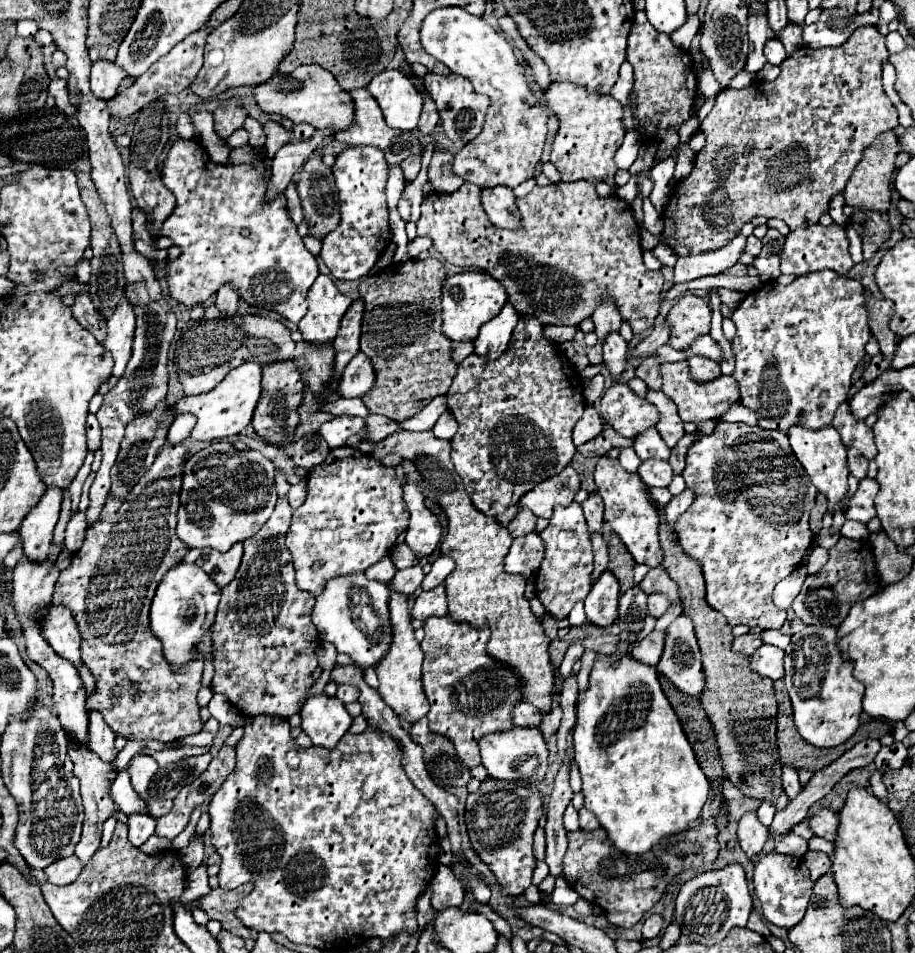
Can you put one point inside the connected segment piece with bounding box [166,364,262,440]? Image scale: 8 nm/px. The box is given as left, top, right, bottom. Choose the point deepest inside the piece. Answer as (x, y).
(227, 410)

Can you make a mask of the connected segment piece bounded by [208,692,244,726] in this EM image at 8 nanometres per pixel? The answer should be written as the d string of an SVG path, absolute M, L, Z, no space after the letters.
M214 692L210 704L208 704L210 714L220 722L220 724L230 724L230 726L242 726L244 724L244 716L238 714L238 710L226 700L226 696Z

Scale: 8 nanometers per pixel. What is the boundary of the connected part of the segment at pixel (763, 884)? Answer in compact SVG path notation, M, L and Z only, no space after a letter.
M766 852L754 856L754 892L758 900L762 902L762 914L768 922L776 926L794 926L804 918L804 912L808 908L810 896L812 896L812 880L808 874L808 868L800 858L778 854L778 852Z

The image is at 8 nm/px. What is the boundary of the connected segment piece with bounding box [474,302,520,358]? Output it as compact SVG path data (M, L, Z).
M506 302L502 306L502 310L496 314L496 318L488 320L480 328L480 334L474 340L474 346L476 346L474 352L480 354L480 356L498 358L506 350L518 318L520 316L516 314L516 308L510 302Z

